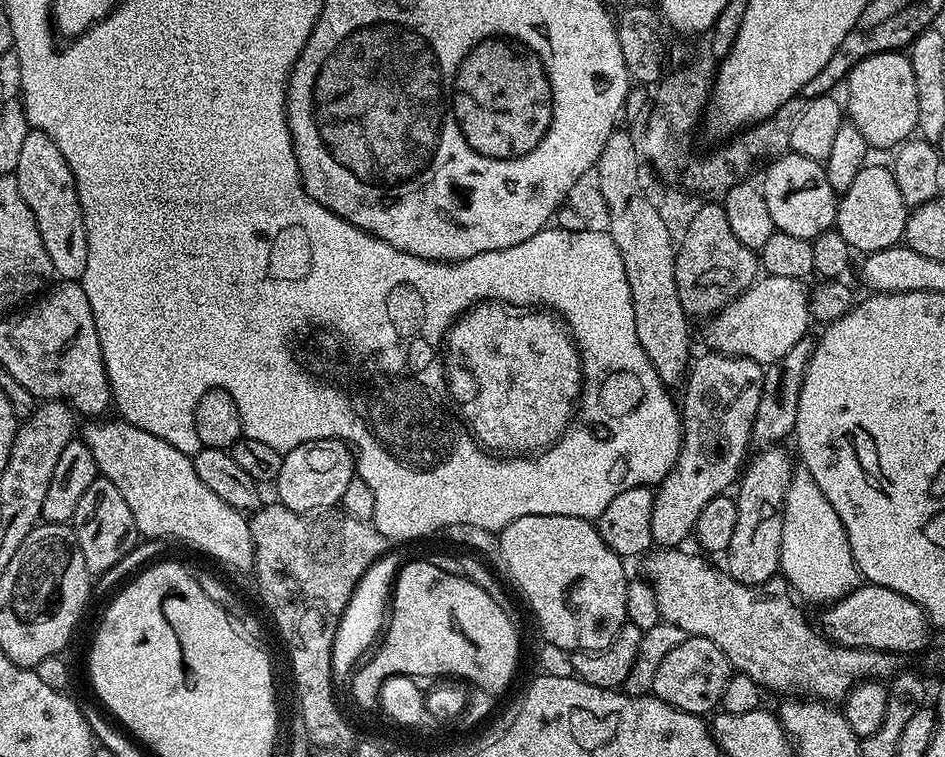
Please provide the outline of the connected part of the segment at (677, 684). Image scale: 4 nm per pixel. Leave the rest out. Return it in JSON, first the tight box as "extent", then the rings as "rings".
{"extent":[651,635,733,716],"rings":[[[688,635],[682,646],[674,646],[674,650],[670,650],[666,658],[662,658],[658,674],[654,674],[651,695],[683,712],[704,716],[713,711],[712,707],[715,709],[719,705],[722,690],[726,690],[726,682],[733,671],[726,654],[722,654],[722,650],[718,650],[718,646],[710,642],[710,638]]]}

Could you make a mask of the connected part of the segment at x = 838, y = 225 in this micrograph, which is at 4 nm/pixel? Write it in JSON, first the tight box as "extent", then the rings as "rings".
{"extent":[835,162,909,254],"rings":[[[875,162],[865,164],[854,177],[850,190],[846,190],[836,206],[835,231],[846,238],[853,253],[867,254],[897,247],[904,239],[909,206],[902,198],[902,190],[898,190],[898,182],[894,182],[891,167]]]}

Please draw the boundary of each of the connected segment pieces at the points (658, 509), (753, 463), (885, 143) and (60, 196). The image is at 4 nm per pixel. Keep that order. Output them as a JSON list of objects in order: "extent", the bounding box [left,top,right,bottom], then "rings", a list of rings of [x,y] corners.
[{"extent":[650,350,762,550],"rings":[[[711,350],[705,353],[705,356],[700,356],[697,360],[695,357],[691,361],[686,373],[686,383],[683,385],[680,456],[666,478],[660,481],[652,497],[650,534],[653,545],[664,550],[683,545],[683,540],[695,533],[698,514],[702,514],[706,502],[725,495],[729,491],[728,487],[737,483],[749,455],[748,448],[752,444],[752,427],[754,414],[758,414],[758,398],[762,398],[762,365],[749,356],[728,356],[725,352]]]},{"extent":[726,446,793,586],"rings":[[[773,446],[757,451],[757,456],[753,455],[747,461],[738,480],[740,493],[735,493],[734,496],[738,506],[738,522],[734,526],[734,534],[726,553],[726,572],[740,584],[764,586],[772,575],[780,572],[784,495],[788,489],[790,469],[793,467],[791,458],[782,449],[783,447]]]},{"extent":[846,51,918,149],"rings":[[[903,51],[879,52],[873,56],[867,56],[862,62],[858,62],[858,66],[848,71],[846,87],[848,87],[847,119],[854,126],[858,126],[858,131],[862,134],[862,138],[866,138],[869,149],[895,149],[917,131],[918,86],[914,86],[914,66]]]},{"extent":[14,131,86,281],"rings":[[[28,131],[14,175],[22,198],[26,198],[26,206],[34,210],[38,234],[42,234],[42,246],[46,246],[46,254],[50,254],[53,273],[60,280],[79,281],[86,270],[86,226],[82,222],[74,174],[54,138],[44,132]]]}]

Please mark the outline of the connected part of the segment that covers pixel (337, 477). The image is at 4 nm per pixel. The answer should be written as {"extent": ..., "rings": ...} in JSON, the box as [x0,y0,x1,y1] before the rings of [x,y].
{"extent":[274,440,357,512],"rings":[[[311,440],[283,453],[282,470],[274,482],[279,503],[295,512],[332,510],[340,504],[346,486],[357,479],[353,449],[342,440]]]}

